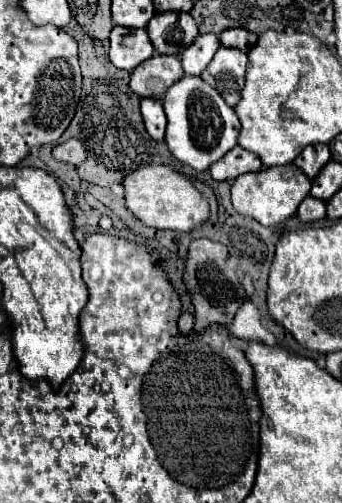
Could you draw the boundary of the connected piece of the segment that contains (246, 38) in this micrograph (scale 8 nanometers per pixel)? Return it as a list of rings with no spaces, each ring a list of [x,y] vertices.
[[[234,28],[234,30],[224,30],[224,32],[220,34],[220,40],[222,40],[222,44],[228,46],[228,48],[238,48],[238,50],[242,50],[242,52],[248,52],[248,50],[254,48],[254,42],[258,40],[258,36],[256,36],[256,34],[250,34],[248,30],[238,30],[238,28]]]

